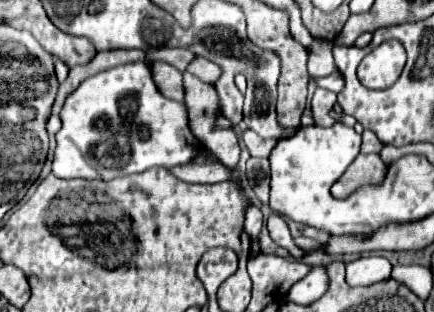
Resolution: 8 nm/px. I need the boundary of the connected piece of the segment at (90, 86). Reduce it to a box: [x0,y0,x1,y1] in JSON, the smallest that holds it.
[52,62,200,180]

